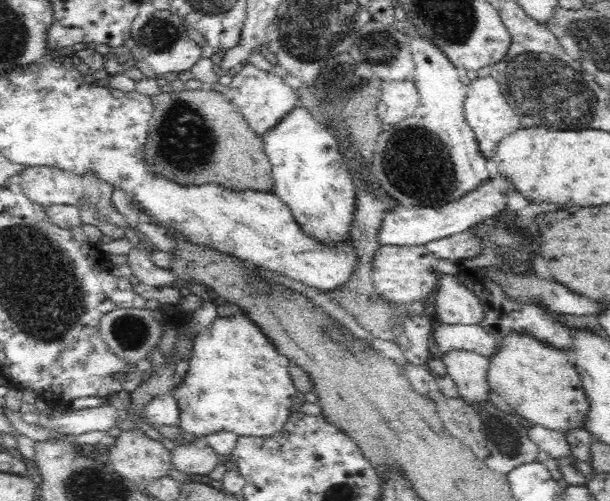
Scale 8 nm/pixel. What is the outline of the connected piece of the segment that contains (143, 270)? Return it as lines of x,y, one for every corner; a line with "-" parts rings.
132,245
132,250
126,255
128,256
128,265
139,282
155,287
176,285
174,283
177,280
176,273
172,269
156,266
152,262
149,250
144,246
141,249
135,249

